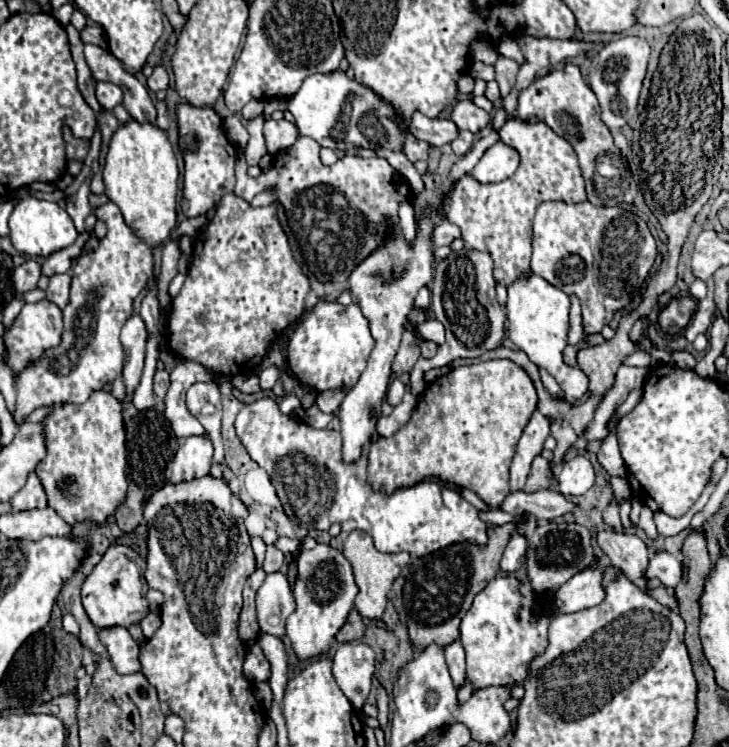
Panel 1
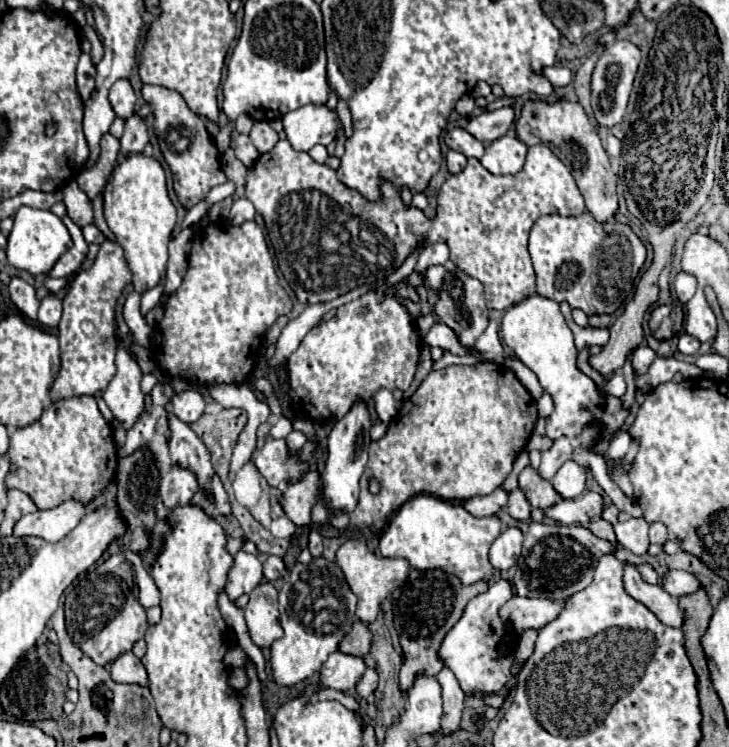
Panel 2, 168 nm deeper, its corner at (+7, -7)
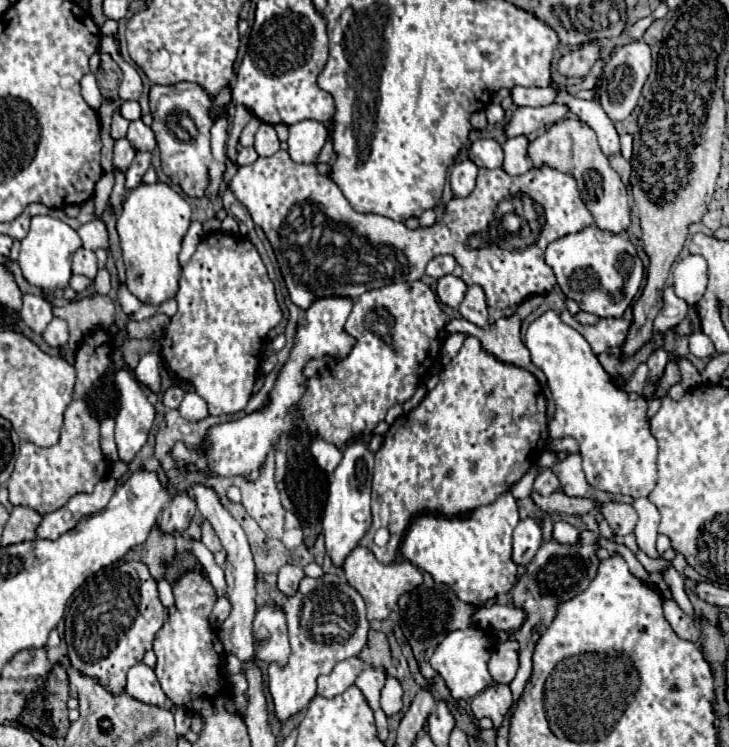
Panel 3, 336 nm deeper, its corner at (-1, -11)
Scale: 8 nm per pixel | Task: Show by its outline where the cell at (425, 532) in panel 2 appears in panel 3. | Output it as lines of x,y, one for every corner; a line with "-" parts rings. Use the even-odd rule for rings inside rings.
511,492
489,506
477,508
467,518
423,514
409,526
401,554
429,572
435,582
451,586
461,602
483,606
487,600
507,594
517,580
517,564
511,560
511,532
517,522
519,512

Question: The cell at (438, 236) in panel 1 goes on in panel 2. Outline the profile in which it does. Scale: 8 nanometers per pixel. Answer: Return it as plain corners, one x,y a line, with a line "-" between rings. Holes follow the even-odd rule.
445,242
429,244
423,248
419,262
417,262
417,272
425,272
433,264
445,264
449,260
449,246

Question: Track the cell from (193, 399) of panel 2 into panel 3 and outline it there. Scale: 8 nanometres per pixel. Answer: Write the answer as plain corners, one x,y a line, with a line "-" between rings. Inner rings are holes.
187,392
181,406
179,406
179,414
189,422
203,420
209,414
207,412
207,402
201,396
197,396
195,392

